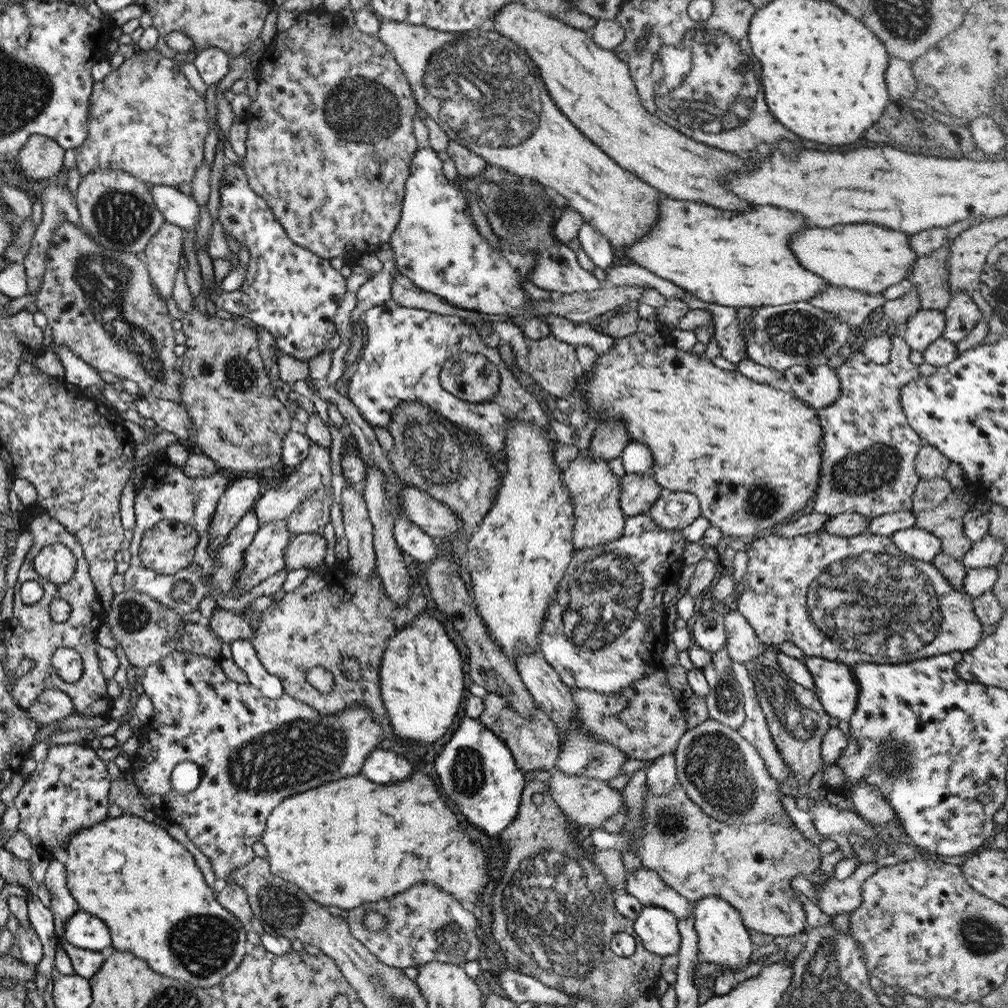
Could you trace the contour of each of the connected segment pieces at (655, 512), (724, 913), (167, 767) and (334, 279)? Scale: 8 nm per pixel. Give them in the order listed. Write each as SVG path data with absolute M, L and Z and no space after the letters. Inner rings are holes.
M661 488L660 497L647 514L661 528L680 530L700 516L700 504L690 492L673 492Z
M707 896L707 898L697 899L693 902L692 916L694 917L693 928L698 938L700 960L719 964L728 972L738 970L735 972L744 974L754 970L754 967L748 962L749 955L755 946L749 940L749 935L745 931L746 926L736 908L733 908L726 900L720 899L719 896Z
M183 651L170 652L165 658L159 662L148 664L144 667L145 673L141 677L141 686L144 690L145 696L148 696L153 705L153 717L148 722L149 732L145 738L141 738L140 748L136 754L130 756L130 768L127 771L131 776L138 792L149 800L153 806L159 806L163 812L163 818L171 820L175 825L179 825L185 830L185 834L199 850L209 858L211 868L215 874L215 878L227 878L228 874L234 869L239 868L242 864L248 863L254 856L251 851L251 844L260 840L262 832L266 826L266 819L271 813L271 810L276 807L284 798L299 794L316 788L317 786L359 774L363 761L367 754L375 751L380 746L383 740L382 726L373 718L370 710L361 705L352 707L345 707L338 713L332 715L320 715L314 708L308 704L297 700L295 697L288 694L281 694L279 698L270 699L263 696L260 690L257 690L250 683L238 684L225 677L217 660L206 656L194 655L191 653L184 653ZM181 762L191 762L195 764L200 771L200 782L197 787L191 792L179 794L173 791L171 784L169 784L169 776L173 768Z
M226 163L219 180L219 209L218 221L222 232L233 236L247 248L248 265L245 280L237 290L230 292L215 290L215 283L207 288L207 300L215 305L215 309L224 310L234 317L249 319L252 324L264 329L274 338L277 350L297 360L308 360L325 350L329 339L335 331L333 318L339 302L346 291L346 280L337 270L333 270L328 259L319 258L310 250L293 244L285 234L284 228L272 215L272 210L266 202L257 196L246 181L246 174L241 166Z

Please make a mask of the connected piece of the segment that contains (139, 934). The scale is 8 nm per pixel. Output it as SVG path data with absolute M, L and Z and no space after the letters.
M121 815L115 818L105 818L103 822L93 824L87 830L80 830L75 833L71 839L68 840L64 851L67 853L67 860L65 860L66 872L66 888L70 896L74 899L81 910L101 918L111 934L111 946L117 951L131 952L135 956L139 956L141 960L147 962L147 966L160 974L172 979L181 979L193 986L198 986L200 989L206 989L215 984L220 984L222 978L226 977L230 972L233 972L237 965L247 952L248 944L246 942L247 928L239 922L230 912L227 912L216 899L216 894L211 892L209 886L205 884L201 871L195 864L195 860L191 853L189 853L183 845L178 841L171 839L167 832L160 826L155 826L153 823L147 823L139 818L130 815Z

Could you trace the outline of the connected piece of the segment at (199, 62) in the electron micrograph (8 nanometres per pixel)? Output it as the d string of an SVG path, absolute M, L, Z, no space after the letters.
M209 47L200 50L192 63L199 73L201 80L207 84L213 84L223 78L229 70L231 58L220 48Z

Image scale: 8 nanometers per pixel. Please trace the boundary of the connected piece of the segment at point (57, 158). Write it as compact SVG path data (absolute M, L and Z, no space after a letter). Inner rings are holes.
M34 134L29 136L15 158L20 169L29 178L46 178L51 181L63 164L63 151L54 140Z

